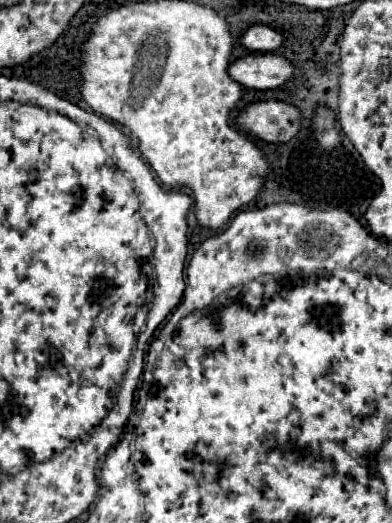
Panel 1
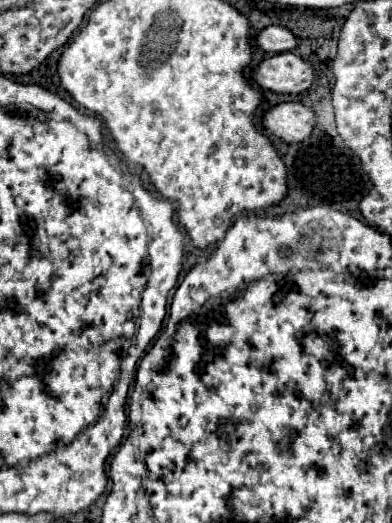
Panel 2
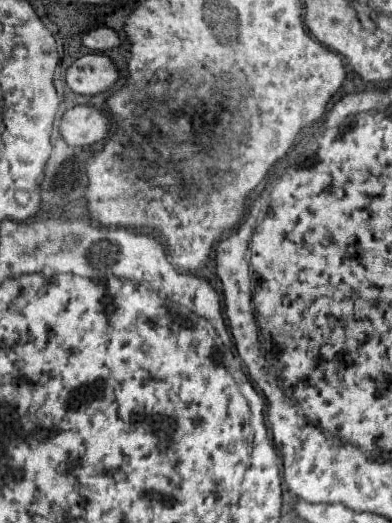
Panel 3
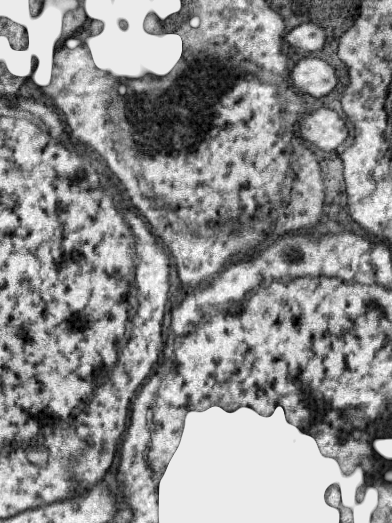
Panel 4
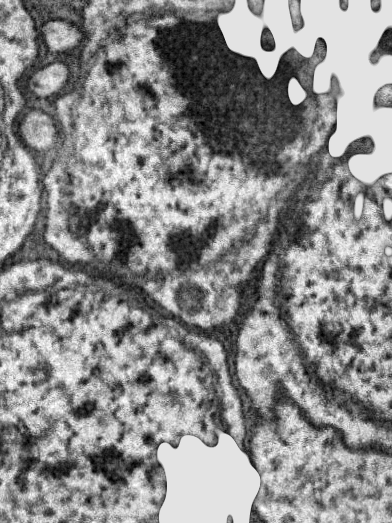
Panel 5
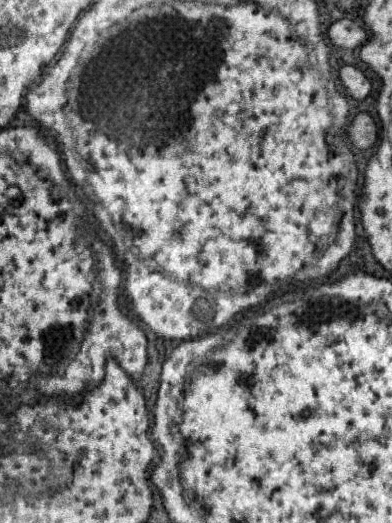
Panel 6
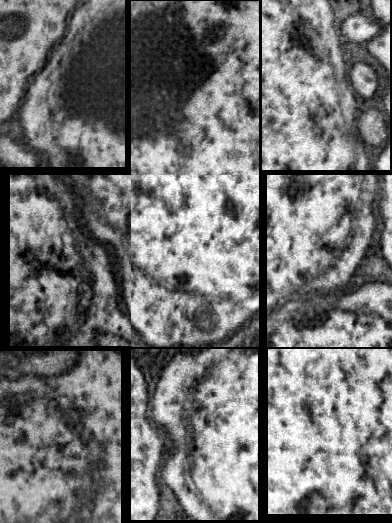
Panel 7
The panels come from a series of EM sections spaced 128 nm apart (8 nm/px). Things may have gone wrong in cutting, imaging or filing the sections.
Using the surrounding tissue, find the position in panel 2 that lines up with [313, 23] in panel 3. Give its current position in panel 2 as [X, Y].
[78, 23]

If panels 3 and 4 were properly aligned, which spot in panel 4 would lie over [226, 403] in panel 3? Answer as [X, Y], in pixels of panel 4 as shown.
[165, 403]

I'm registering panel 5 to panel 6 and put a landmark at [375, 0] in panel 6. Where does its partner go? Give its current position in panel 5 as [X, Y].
[16, 0]

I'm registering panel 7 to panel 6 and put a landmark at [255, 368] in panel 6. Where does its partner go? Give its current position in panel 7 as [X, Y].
[251, 365]

